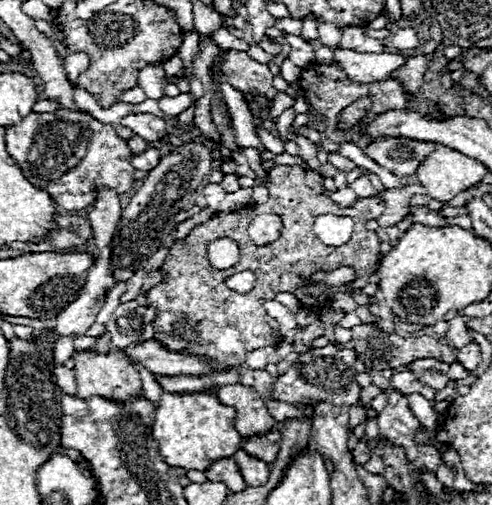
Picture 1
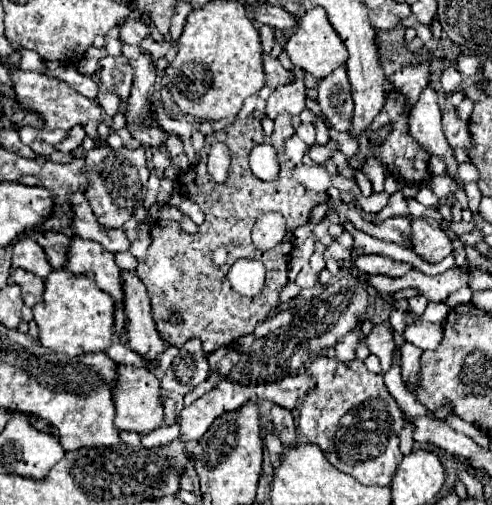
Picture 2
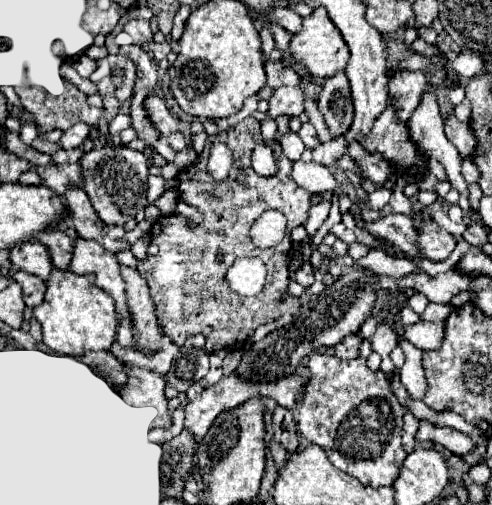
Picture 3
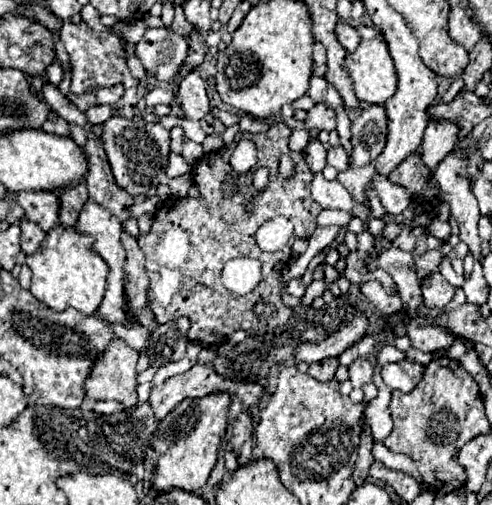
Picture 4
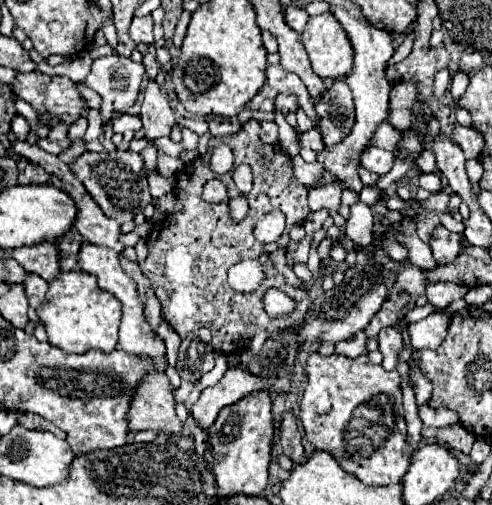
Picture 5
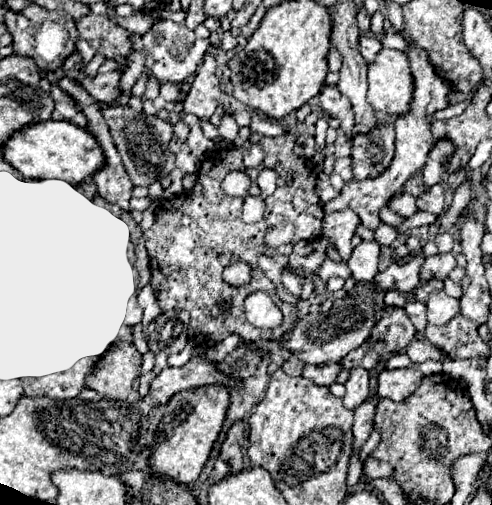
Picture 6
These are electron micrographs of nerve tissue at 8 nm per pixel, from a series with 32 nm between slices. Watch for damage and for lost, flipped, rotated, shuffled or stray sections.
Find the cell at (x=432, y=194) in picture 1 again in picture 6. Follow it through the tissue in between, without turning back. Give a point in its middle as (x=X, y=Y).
(x=391, y=81)

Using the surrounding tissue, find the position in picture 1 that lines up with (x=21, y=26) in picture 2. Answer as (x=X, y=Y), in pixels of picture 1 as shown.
(x=484, y=464)

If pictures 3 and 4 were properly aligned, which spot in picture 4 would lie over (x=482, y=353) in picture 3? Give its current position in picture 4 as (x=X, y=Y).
(x=450, y=408)

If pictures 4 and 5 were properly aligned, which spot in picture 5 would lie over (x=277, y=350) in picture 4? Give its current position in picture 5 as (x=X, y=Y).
(x=300, y=339)

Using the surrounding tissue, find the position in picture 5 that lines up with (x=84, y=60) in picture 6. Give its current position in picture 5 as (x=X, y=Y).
(x=33, y=119)

